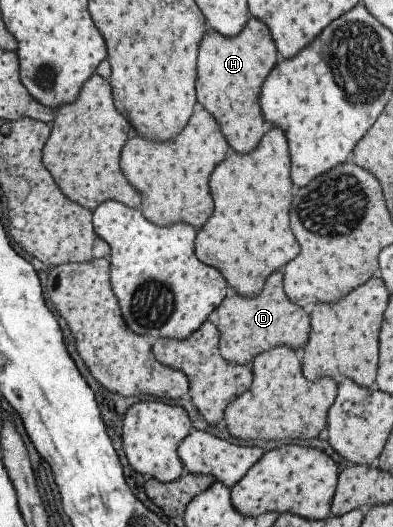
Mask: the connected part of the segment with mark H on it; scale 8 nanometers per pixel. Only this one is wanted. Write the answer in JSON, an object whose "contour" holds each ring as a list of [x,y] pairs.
{"contour":[[[249,17],[243,30],[236,37],[222,37],[217,32],[211,32],[205,34],[199,44],[195,82],[197,102],[215,118],[215,122],[223,130],[223,138],[239,154],[251,152],[265,134],[267,124],[263,124],[257,96],[265,74],[269,74],[275,62],[277,52],[269,30],[253,17]]]}

